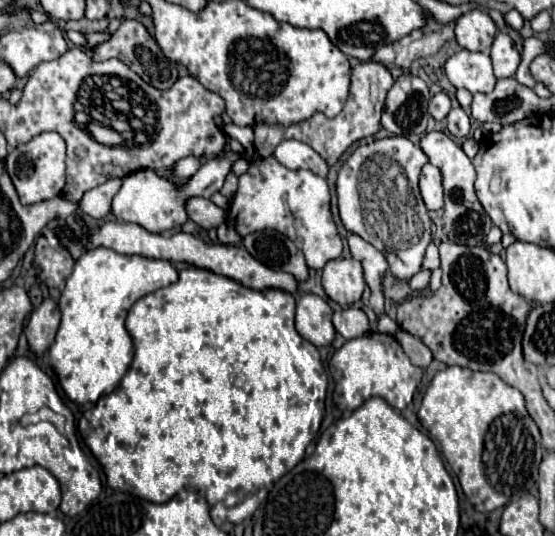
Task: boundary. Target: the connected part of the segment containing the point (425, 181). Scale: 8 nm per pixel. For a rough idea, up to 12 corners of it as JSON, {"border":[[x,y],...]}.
{"border":[[427,163],[419,189],[427,209],[443,207],[441,171]]}

